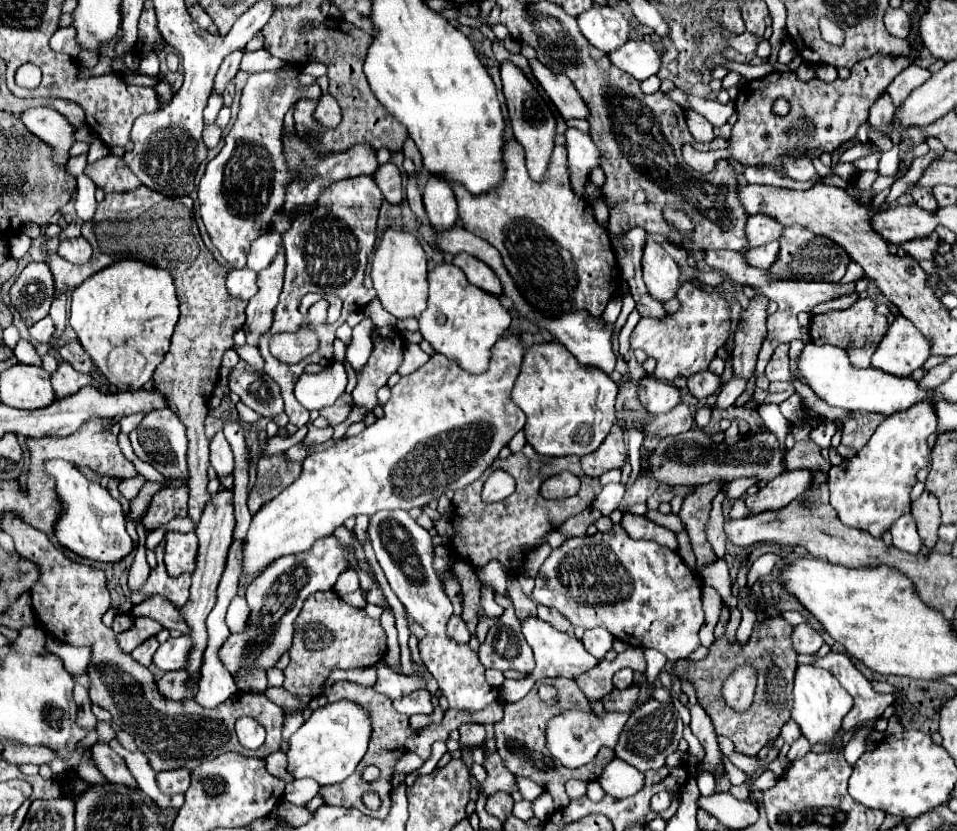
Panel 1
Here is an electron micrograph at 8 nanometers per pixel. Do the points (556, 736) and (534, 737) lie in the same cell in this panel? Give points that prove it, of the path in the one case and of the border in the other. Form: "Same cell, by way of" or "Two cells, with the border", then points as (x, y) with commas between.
Two cells, with the border (564, 712), (553, 717), (546, 724), (545, 739), (547, 749), (549, 749), (554, 758), (557, 758), (569, 769), (577, 769), (577, 767), (583, 766)

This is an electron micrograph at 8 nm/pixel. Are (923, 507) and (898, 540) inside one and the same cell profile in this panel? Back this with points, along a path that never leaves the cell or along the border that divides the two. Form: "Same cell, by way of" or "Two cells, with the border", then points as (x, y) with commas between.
Two cells, with the border (910, 513), (913, 516), (913, 519), (915, 519), (915, 523), (917, 524), (918, 534), (921, 538), (921, 541), (923, 542), (923, 547)

